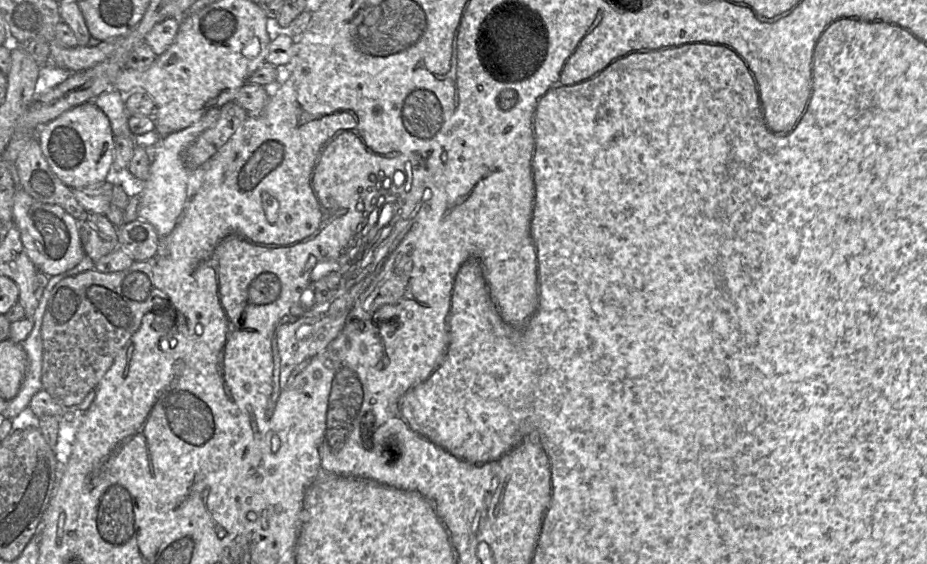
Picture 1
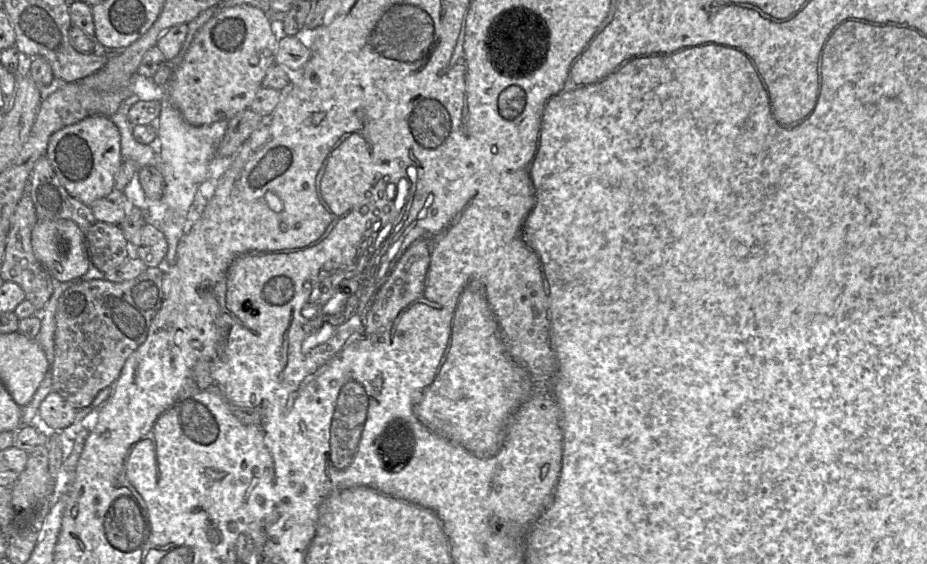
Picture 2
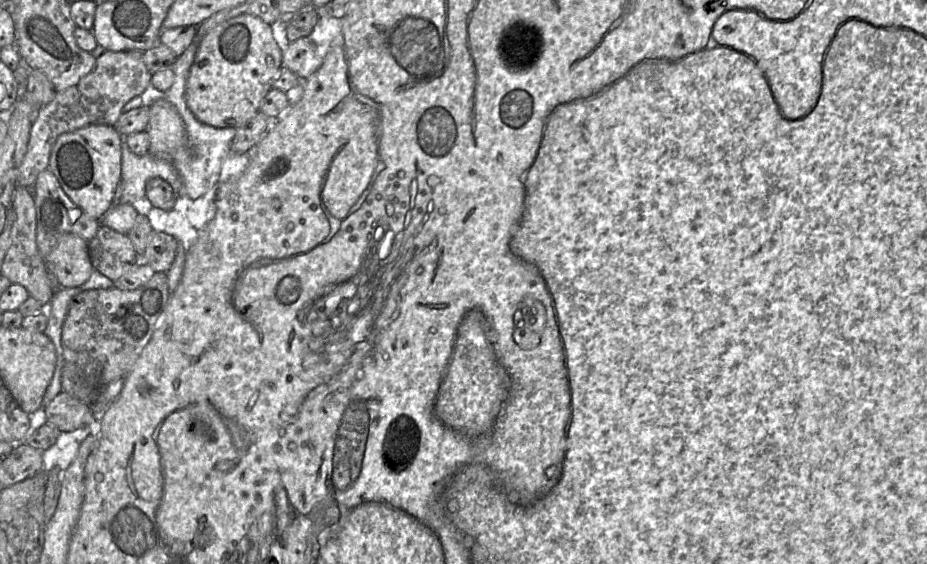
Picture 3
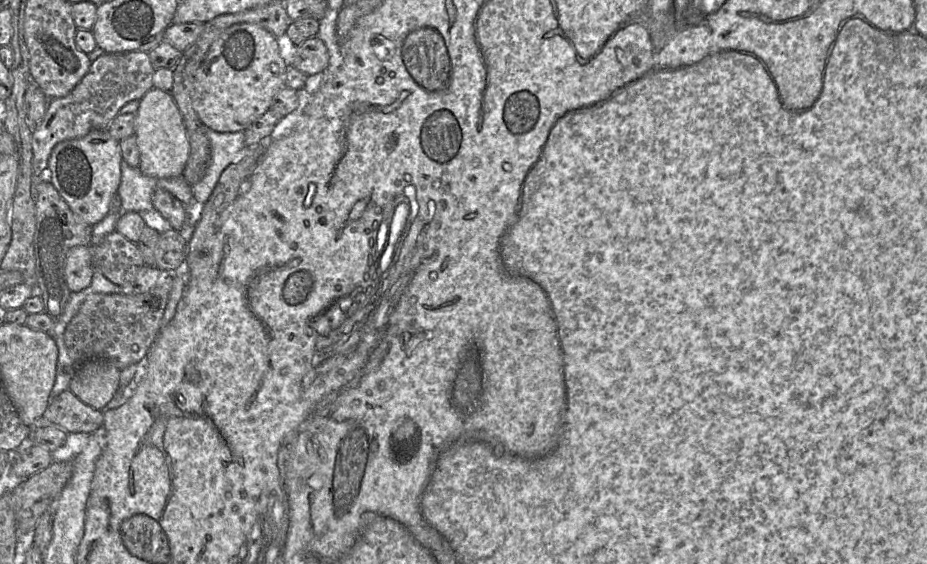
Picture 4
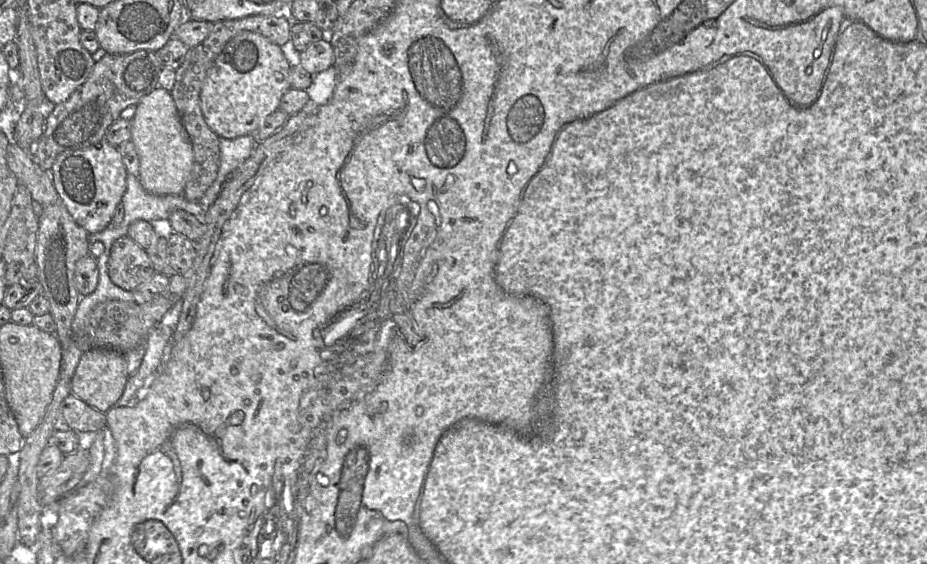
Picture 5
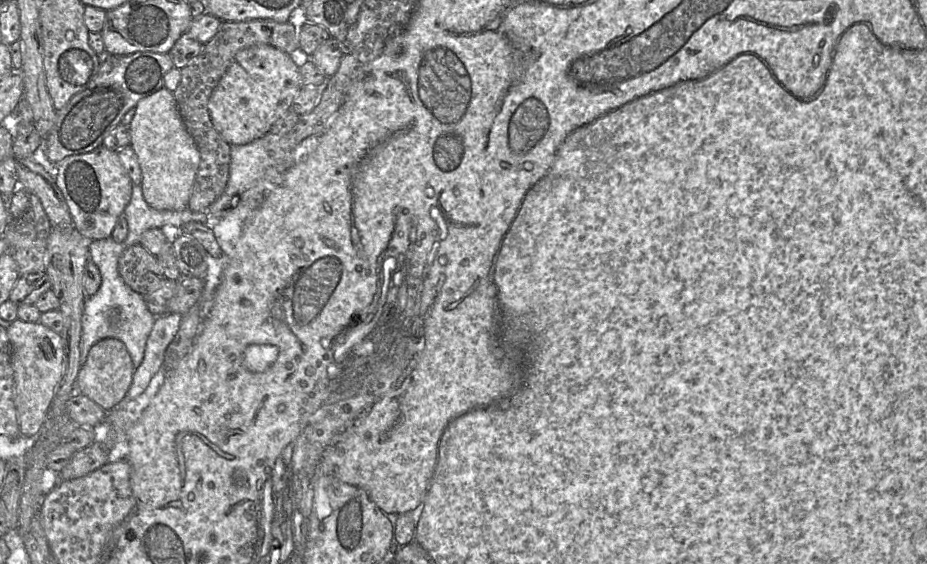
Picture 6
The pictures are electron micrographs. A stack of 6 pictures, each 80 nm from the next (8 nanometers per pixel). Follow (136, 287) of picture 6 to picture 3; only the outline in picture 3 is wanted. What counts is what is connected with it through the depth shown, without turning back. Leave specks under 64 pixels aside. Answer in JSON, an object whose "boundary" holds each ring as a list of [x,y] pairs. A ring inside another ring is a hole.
{"boundary":[[[100,225],[96,235],[88,242],[88,253],[93,268],[112,281],[140,262],[140,256],[127,234],[105,225]]]}

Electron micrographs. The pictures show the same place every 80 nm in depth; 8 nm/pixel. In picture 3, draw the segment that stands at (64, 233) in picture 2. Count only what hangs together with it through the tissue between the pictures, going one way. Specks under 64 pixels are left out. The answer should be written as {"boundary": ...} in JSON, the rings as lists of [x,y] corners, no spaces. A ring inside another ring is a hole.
{"boundary":[[[73,233],[59,238],[45,264],[58,286],[66,288],[86,282],[94,269],[88,253],[88,241]]]}

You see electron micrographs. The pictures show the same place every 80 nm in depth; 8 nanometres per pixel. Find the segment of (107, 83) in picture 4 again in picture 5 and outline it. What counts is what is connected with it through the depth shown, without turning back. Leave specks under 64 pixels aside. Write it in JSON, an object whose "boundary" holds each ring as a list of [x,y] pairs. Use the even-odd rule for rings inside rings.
{"boundary":[[[139,50],[130,54],[109,54],[95,62],[87,81],[64,102],[54,106],[44,123],[44,131],[30,149],[35,162],[50,171],[57,156],[65,151],[86,149],[101,142],[120,113],[159,87],[164,66],[154,51]]]}

